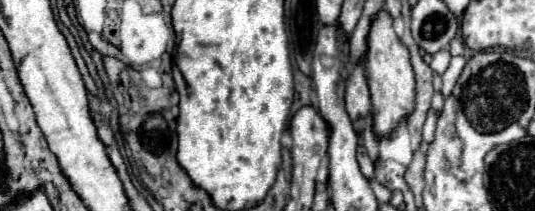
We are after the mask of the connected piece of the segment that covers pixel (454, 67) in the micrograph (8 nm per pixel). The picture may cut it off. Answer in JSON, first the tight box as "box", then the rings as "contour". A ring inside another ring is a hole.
{"box":[441,57,465,97],"contour":[[[451,57],[451,63],[449,63],[447,71],[443,73],[443,89],[441,89],[441,93],[445,97],[451,95],[451,87],[455,87],[463,67],[465,67],[465,57]]]}

